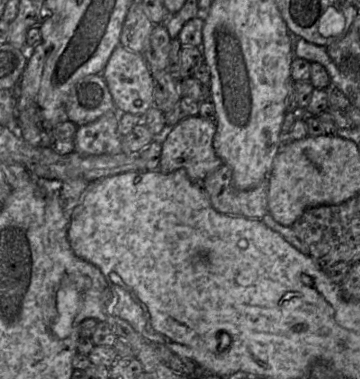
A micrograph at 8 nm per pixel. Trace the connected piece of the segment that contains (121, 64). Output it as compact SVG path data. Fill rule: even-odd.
M118 45L102 72L119 113L144 116L154 105L154 78L144 54ZM136 100L142 104L136 105Z

